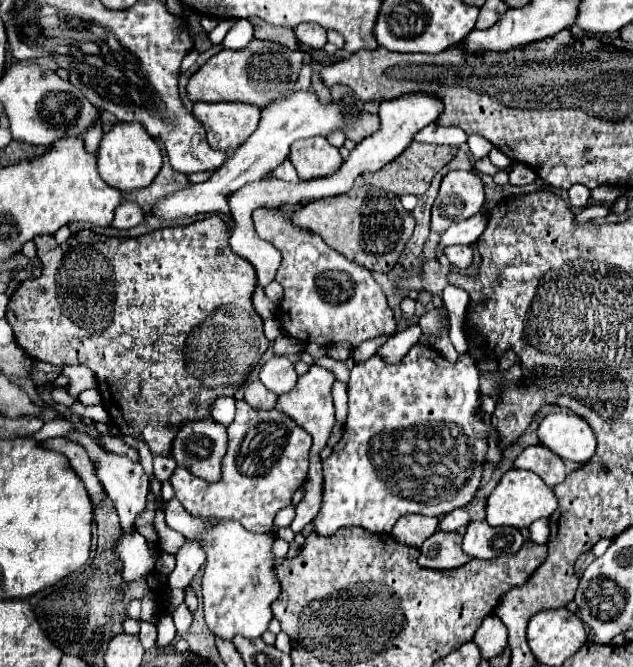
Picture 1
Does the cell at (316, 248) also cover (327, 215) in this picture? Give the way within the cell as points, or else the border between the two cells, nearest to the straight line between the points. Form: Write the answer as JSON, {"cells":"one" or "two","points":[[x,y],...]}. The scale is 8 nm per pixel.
{"cells":"two","points":[[290,216],[291,222],[295,226],[319,234],[331,248],[341,252],[347,260],[367,268]]}

